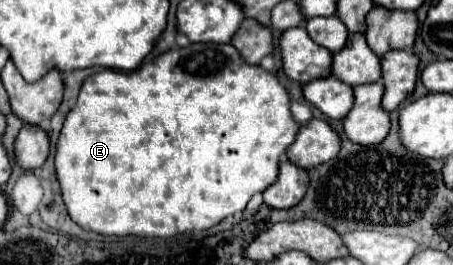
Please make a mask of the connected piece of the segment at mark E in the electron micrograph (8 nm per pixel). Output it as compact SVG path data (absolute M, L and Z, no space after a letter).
M189 44L187 48L167 50L133 72L104 69L89 76L79 92L77 104L67 114L67 120L63 124L57 142L55 170L57 170L61 196L65 200L69 216L81 228L99 234L117 234L117 236L125 236L125 234L173 236L177 232L185 232L193 228L199 230L211 228L217 222L221 222L225 216L245 210L249 198L255 192L263 192L277 180L279 158L285 154L287 146L293 144L297 132L299 132L299 124L293 120L291 114L291 98L275 74L263 70L261 66L247 64L233 44Z

